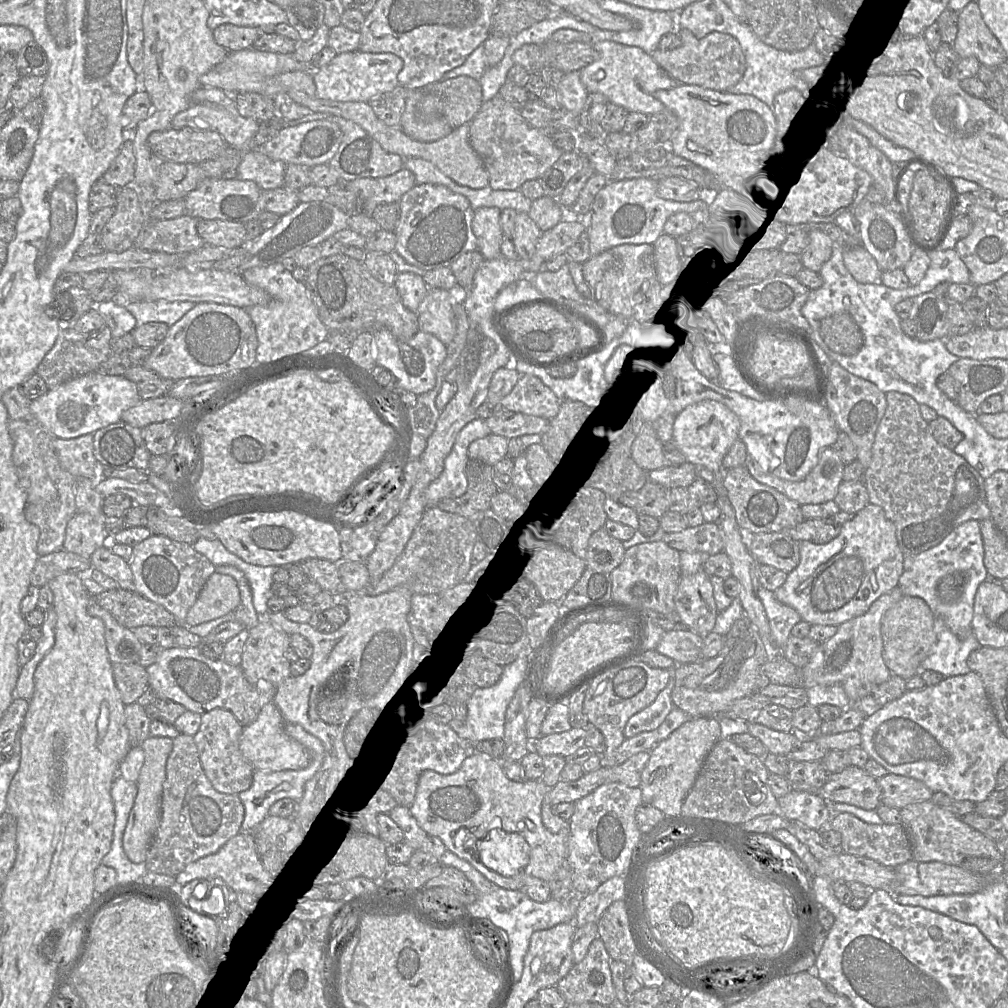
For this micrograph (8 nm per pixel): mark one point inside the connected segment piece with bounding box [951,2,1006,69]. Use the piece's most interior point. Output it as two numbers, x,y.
973,39

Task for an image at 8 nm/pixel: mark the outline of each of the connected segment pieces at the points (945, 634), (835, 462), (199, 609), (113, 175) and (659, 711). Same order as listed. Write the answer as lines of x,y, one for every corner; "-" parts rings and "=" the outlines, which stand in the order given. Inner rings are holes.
935,618
934,630
937,643
934,651
921,663
921,670
933,670
941,673
945,678
967,674
969,655
981,645
970,633
960,638
955,635
941,618
=
827,447
819,455
816,466
801,481
788,481
764,472
748,454
744,466
758,482
804,505
833,500
842,482
845,464
832,447
=
214,572
204,584
194,605
189,609
186,626
195,626
234,611
241,602
236,580
=
127,138
102,179
118,189
130,186
134,184
135,165
133,146
130,139
=
671,671
667,686
658,694
655,701
628,720
624,729
625,738
631,738
641,732
648,732
659,728
673,709
671,694
674,684
674,674

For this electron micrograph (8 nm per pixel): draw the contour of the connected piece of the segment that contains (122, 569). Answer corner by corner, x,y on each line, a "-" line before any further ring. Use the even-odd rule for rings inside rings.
102,546
92,553
90,561
95,569
115,580
118,587
133,589
133,573
130,563
122,557

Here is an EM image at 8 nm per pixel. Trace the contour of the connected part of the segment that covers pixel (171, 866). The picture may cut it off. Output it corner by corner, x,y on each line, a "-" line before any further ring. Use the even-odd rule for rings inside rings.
180,733
173,739
173,748
166,763
163,784
161,820
147,851
146,871
176,876
189,863
217,852
230,838
241,830
245,808
237,794
224,794
212,786
200,762
193,736

